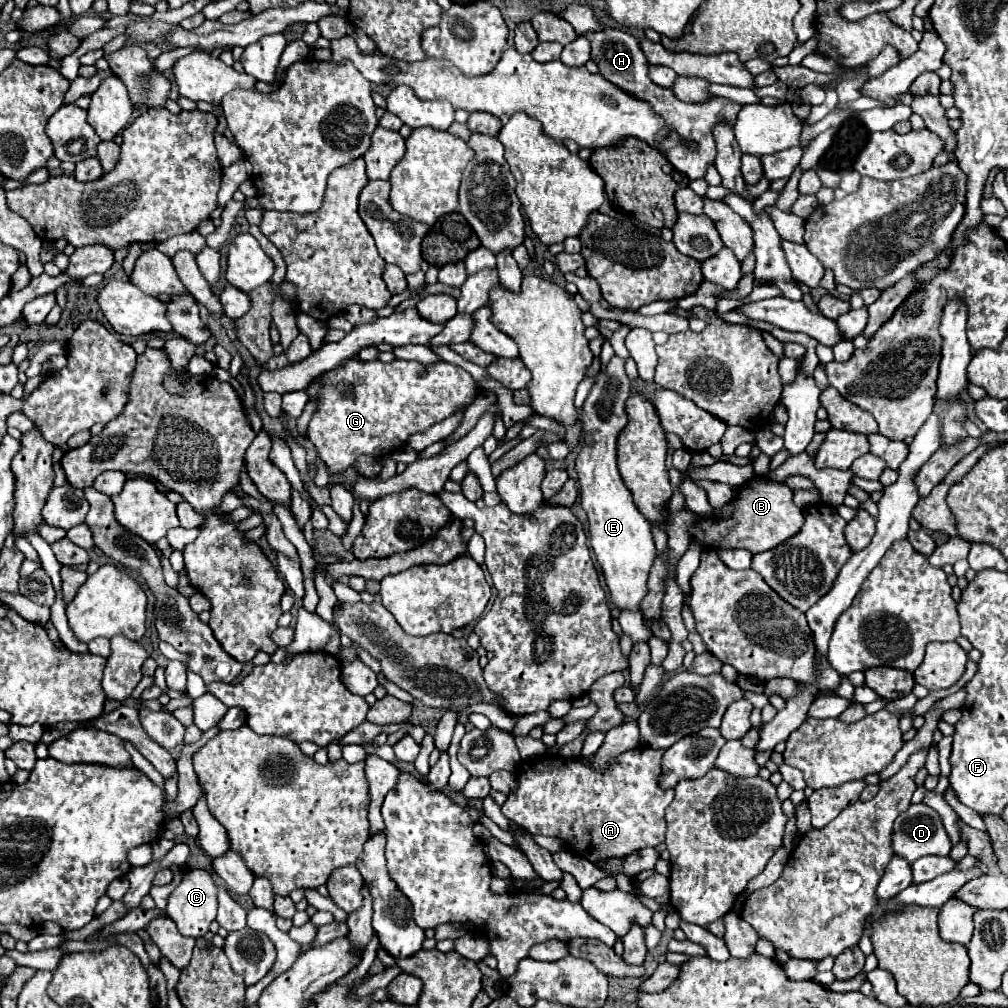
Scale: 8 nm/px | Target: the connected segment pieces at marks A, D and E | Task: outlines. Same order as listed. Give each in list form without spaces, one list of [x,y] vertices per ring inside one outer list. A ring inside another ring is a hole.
[[[637,745],[611,759],[605,771],[591,767],[593,757],[565,759],[545,751],[535,759],[521,761],[515,773],[519,785],[501,811],[531,835],[561,839],[573,855],[593,865],[613,857],[623,859],[639,849],[663,843],[665,809],[673,801],[673,789],[661,791],[655,781],[661,773],[663,751]]]
[[[919,803],[911,805],[895,821],[893,849],[909,863],[923,855],[949,855],[951,839],[935,809]]]
[[[613,355],[607,367],[597,373],[595,385],[591,387],[579,413],[585,445],[575,459],[575,471],[581,507],[589,519],[591,549],[601,565],[611,599],[621,611],[639,611],[639,603],[647,593],[647,577],[655,559],[655,543],[651,525],[645,517],[641,517],[633,503],[633,495],[625,487],[617,469],[617,437],[629,423],[625,411],[625,401],[629,397],[631,381],[625,375],[625,359]]]

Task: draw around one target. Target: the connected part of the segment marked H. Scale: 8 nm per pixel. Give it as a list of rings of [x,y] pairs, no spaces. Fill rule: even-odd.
[[[607,27],[605,31],[593,33],[593,35],[585,35],[591,41],[591,59],[599,65],[601,75],[611,81],[613,85],[617,85],[619,89],[623,89],[625,93],[649,103],[653,107],[653,111],[657,115],[661,115],[665,119],[665,127],[657,133],[657,139],[663,141],[665,137],[669,137],[669,133],[677,133],[679,137],[685,139],[687,145],[675,145],[673,149],[667,151],[667,159],[679,169],[683,171],[691,181],[693,179],[701,179],[707,173],[707,167],[715,163],[715,139],[713,139],[713,127],[719,121],[725,121],[729,125],[735,125],[737,113],[741,111],[741,103],[735,103],[727,97],[711,97],[703,103],[685,103],[679,101],[675,97],[675,93],[671,89],[665,89],[657,83],[653,83],[649,79],[649,65],[647,59],[637,43],[637,39],[625,31],[619,29],[611,29]]]

